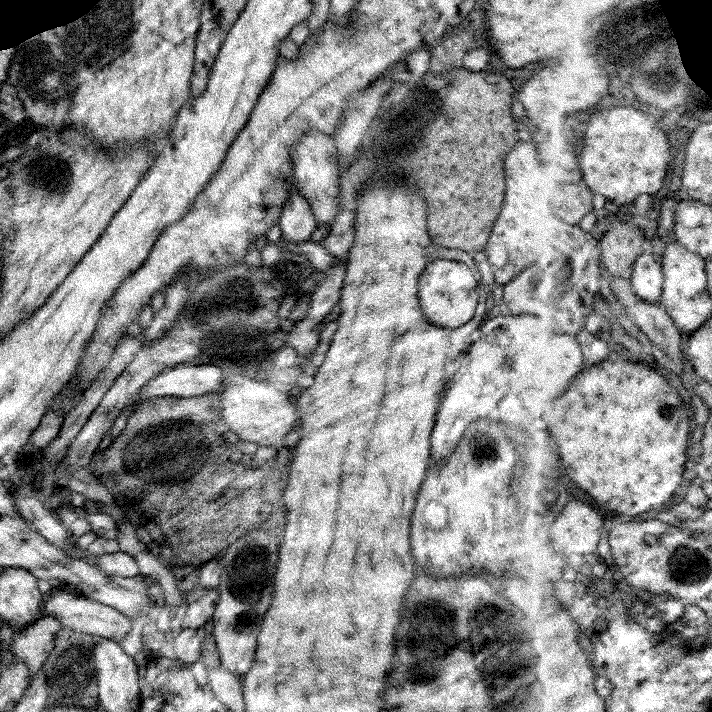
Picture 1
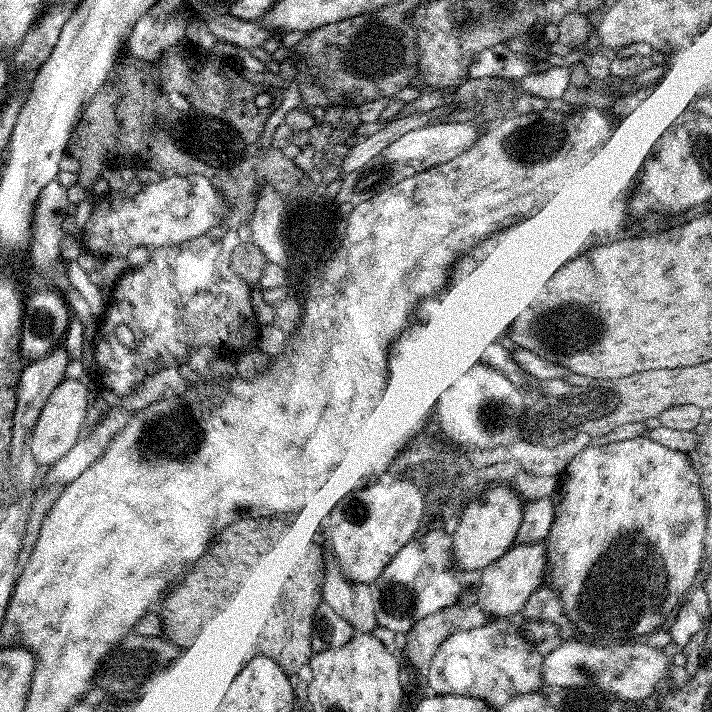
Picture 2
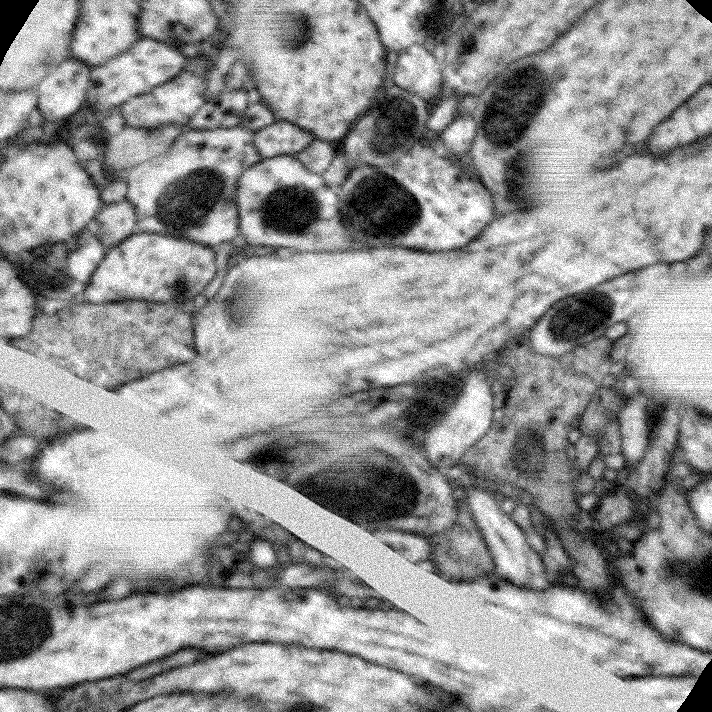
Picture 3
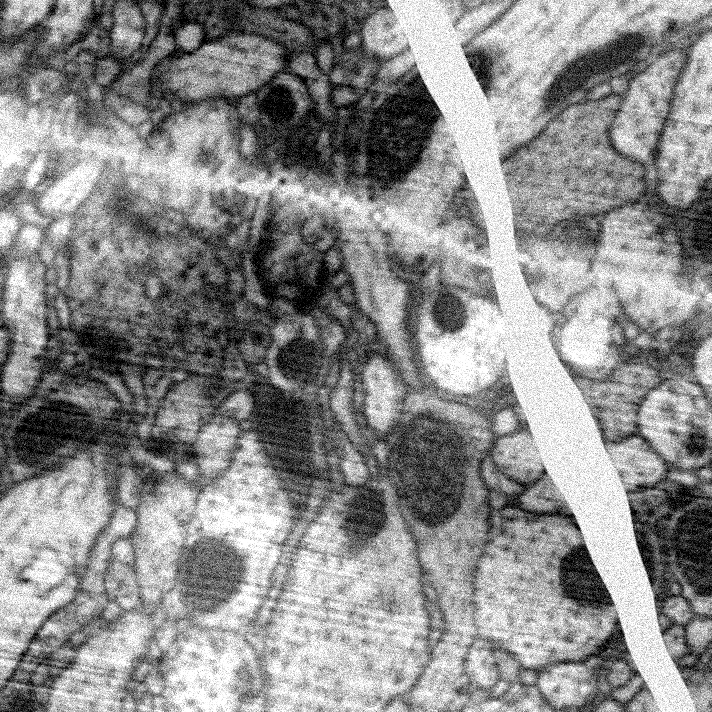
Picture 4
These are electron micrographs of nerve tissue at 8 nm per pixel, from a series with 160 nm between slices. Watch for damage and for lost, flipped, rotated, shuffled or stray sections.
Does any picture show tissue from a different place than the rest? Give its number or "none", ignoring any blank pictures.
none

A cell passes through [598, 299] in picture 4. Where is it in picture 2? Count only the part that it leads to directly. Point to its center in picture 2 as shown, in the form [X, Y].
[418, 581]

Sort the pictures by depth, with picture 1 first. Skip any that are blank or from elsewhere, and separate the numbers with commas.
1, 3, 2, 4

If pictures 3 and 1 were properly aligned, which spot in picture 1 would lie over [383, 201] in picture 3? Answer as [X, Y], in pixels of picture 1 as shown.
[480, 449]

